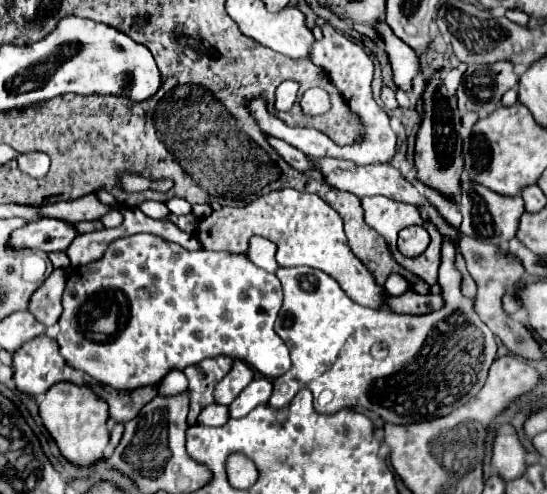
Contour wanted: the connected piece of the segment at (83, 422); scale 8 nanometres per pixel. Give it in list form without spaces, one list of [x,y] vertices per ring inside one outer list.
[[[68,381],[52,385],[40,403],[40,417],[66,459],[82,467],[102,459],[104,447],[110,441],[108,403],[104,403],[104,399],[96,395],[88,385],[74,385]]]

